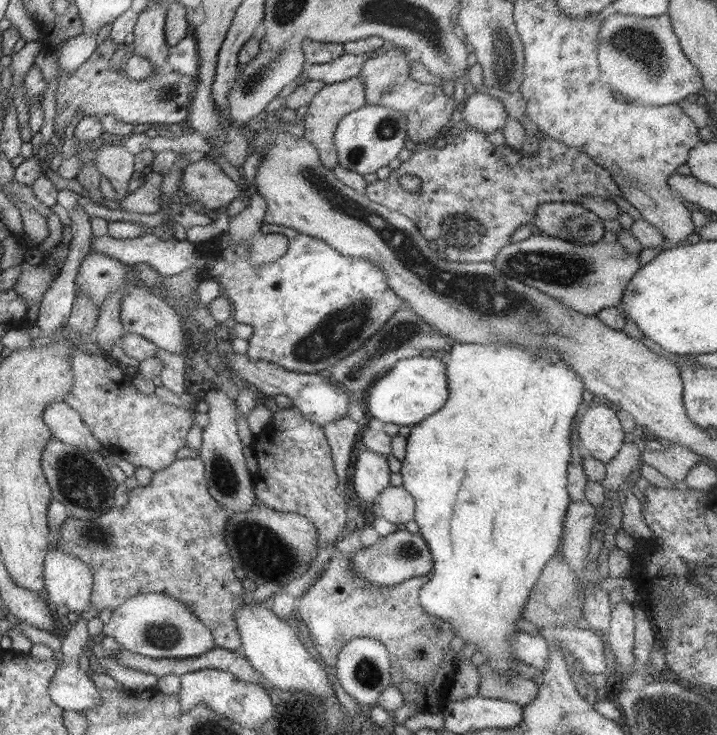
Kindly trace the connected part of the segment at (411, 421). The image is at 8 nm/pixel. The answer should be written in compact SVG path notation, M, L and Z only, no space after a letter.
M434 355L399 359L391 365L389 372L365 390L364 397L364 409L368 418L411 428L425 417L432 416L447 400L447 377L443 360Z

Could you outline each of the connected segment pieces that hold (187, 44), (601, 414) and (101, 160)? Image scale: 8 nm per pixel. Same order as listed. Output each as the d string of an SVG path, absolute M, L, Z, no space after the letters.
M189 29L188 34L181 37L181 41L169 48L166 65L173 72L195 78L198 64L199 56L195 38Z
M589 405L578 418L576 429L584 454L603 465L613 459L623 444L624 433L615 416L615 409L605 405Z
M122 145L100 146L93 151L93 166L109 180L117 198L129 195L129 178L133 174L133 155Z

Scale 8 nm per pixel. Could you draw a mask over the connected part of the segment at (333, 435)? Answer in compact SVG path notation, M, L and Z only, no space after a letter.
M341 417L340 420L325 424L322 427L326 442L330 447L332 464L338 481L338 492L347 502L346 516L355 522L357 529L361 529L365 520L361 517L359 508L361 504L352 494L349 484L349 460L353 451L354 438L357 438L357 424L352 418Z

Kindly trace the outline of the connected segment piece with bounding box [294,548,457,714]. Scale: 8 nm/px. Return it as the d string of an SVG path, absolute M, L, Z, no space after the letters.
M341 548L342 558L335 558L334 554L327 567L315 581L315 583L295 599L294 611L299 620L307 627L312 646L320 656L323 665L334 666L340 648L355 637L369 637L379 640L385 646L389 654L389 672L391 674L390 684L393 684L403 696L404 704L408 703L415 707L417 714L437 714L447 698L447 693L454 676L457 673L455 664L456 653L449 647L455 633L449 627L447 621L437 619L429 613L425 613L419 603L419 588L430 578L430 573L420 577L409 578L395 585L377 587L367 583L365 579L359 579L353 575L350 567L351 553Z

